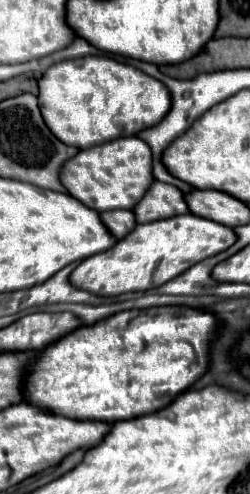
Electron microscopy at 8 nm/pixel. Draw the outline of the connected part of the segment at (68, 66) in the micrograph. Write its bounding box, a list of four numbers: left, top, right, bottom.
[39,56,171,150]

